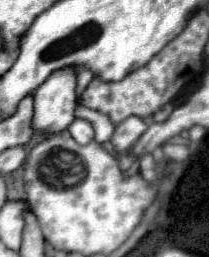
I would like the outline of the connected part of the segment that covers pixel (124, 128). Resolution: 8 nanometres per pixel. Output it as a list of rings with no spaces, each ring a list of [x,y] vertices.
[[[129,116],[125,122],[121,122],[115,128],[115,134],[111,138],[111,144],[113,144],[115,152],[121,154],[121,152],[129,150],[137,142],[137,138],[145,132],[145,128],[147,128],[147,124],[137,116]]]

